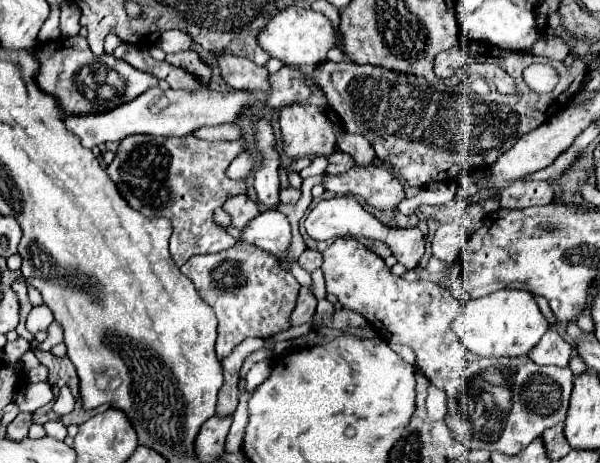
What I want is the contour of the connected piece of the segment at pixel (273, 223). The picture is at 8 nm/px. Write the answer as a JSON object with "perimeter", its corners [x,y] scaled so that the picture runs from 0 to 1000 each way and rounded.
{"perimeter":[[[443,451],[423,473],[417,473],[400,503],[400,521],[453,546],[467,568],[480,572],[480,581],[490,590],[500,616],[517,620],[517,594],[507,590],[507,581],[500,581],[493,559],[480,555],[480,538],[487,525],[483,482],[463,451]]]}

